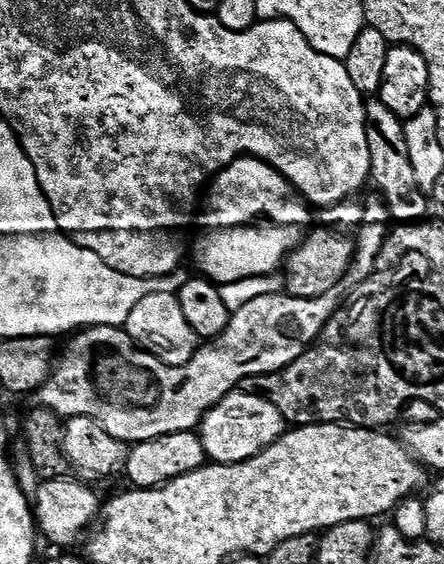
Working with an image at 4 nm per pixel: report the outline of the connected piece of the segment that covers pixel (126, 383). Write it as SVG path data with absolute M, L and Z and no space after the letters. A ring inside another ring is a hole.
M334 288L326 295L318 295L314 299L290 297L287 292L262 295L262 299L254 299L251 303L246 303L246 307L235 310L226 331L201 344L194 359L190 359L190 363L182 367L170 367L141 349L123 327L93 325L81 328L67 338L68 346L61 353L59 350L52 366L52 376L38 390L39 404L45 409L51 409L61 419L93 417L106 431L106 435L114 435L114 439L125 443L199 430L204 416L215 405L222 403L222 399L231 395L247 377L276 373L294 363L294 359L298 359L310 346L316 344L326 323L342 304L340 292L339 288Z

